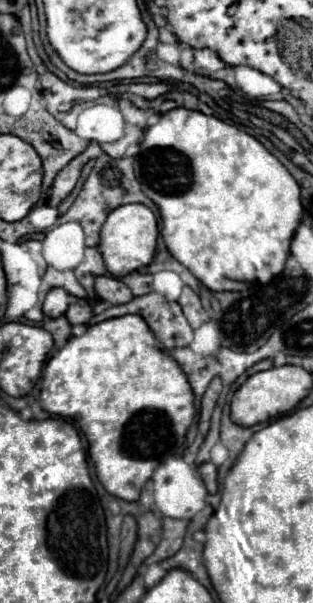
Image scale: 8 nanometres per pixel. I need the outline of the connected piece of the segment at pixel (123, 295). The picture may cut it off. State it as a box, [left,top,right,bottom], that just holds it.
[94,276,134,306]

